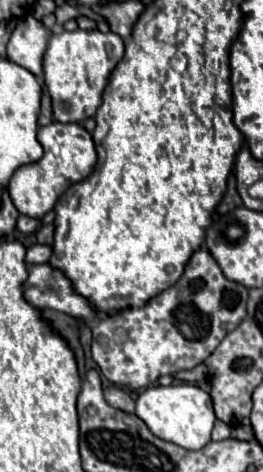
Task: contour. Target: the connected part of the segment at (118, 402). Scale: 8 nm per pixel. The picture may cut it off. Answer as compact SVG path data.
M109 386L109 388L105 390L105 400L107 400L113 408L117 408L117 410L123 410L123 412L133 412L133 410L135 410L135 402L133 402L133 398L129 396L129 392L123 390L123 388L119 388L119 386Z

